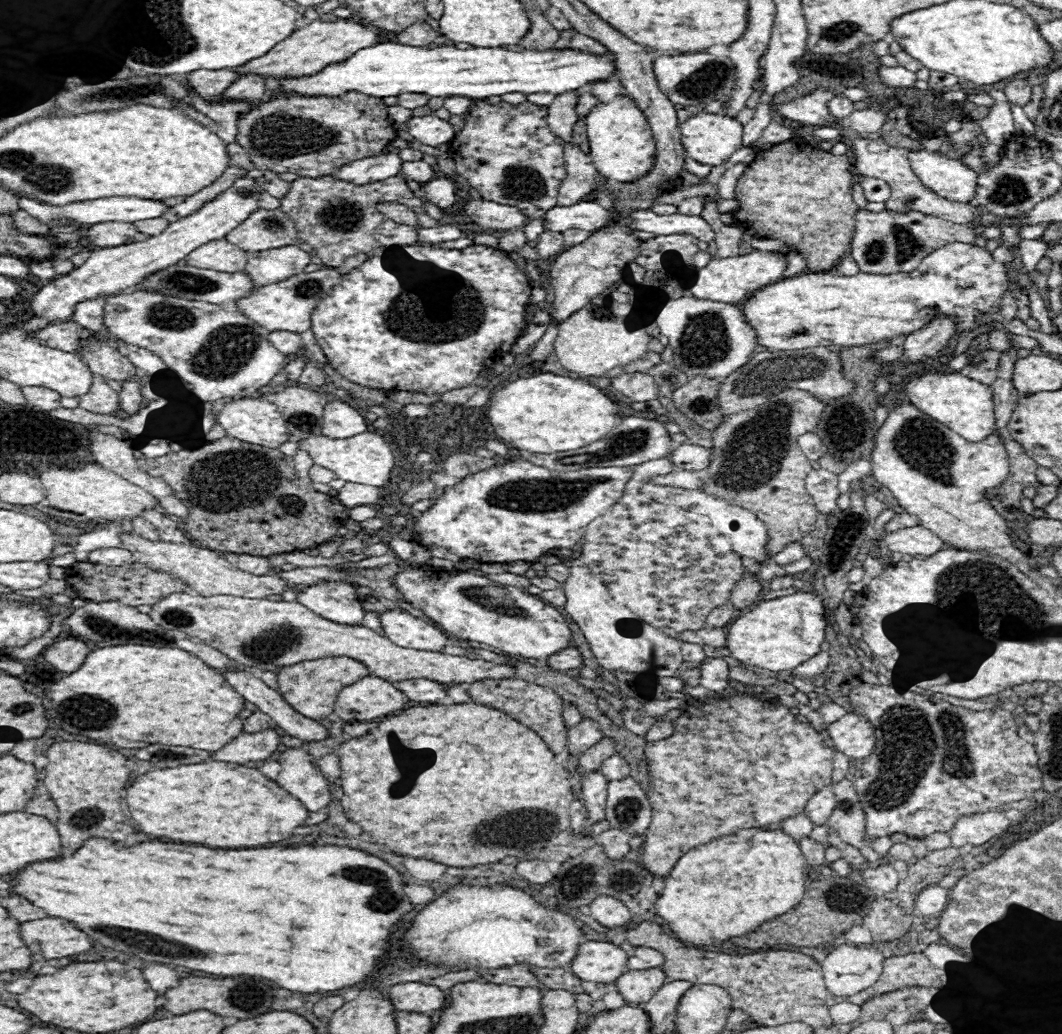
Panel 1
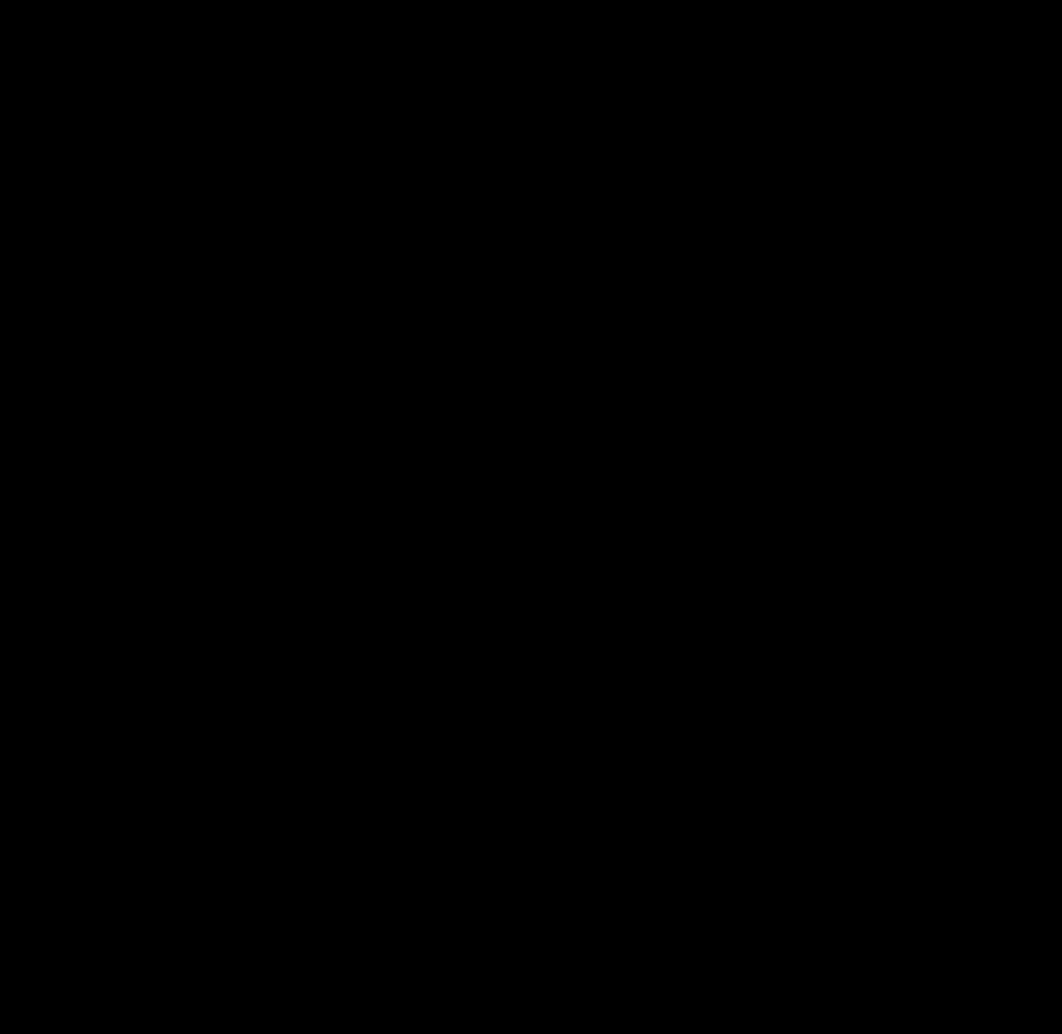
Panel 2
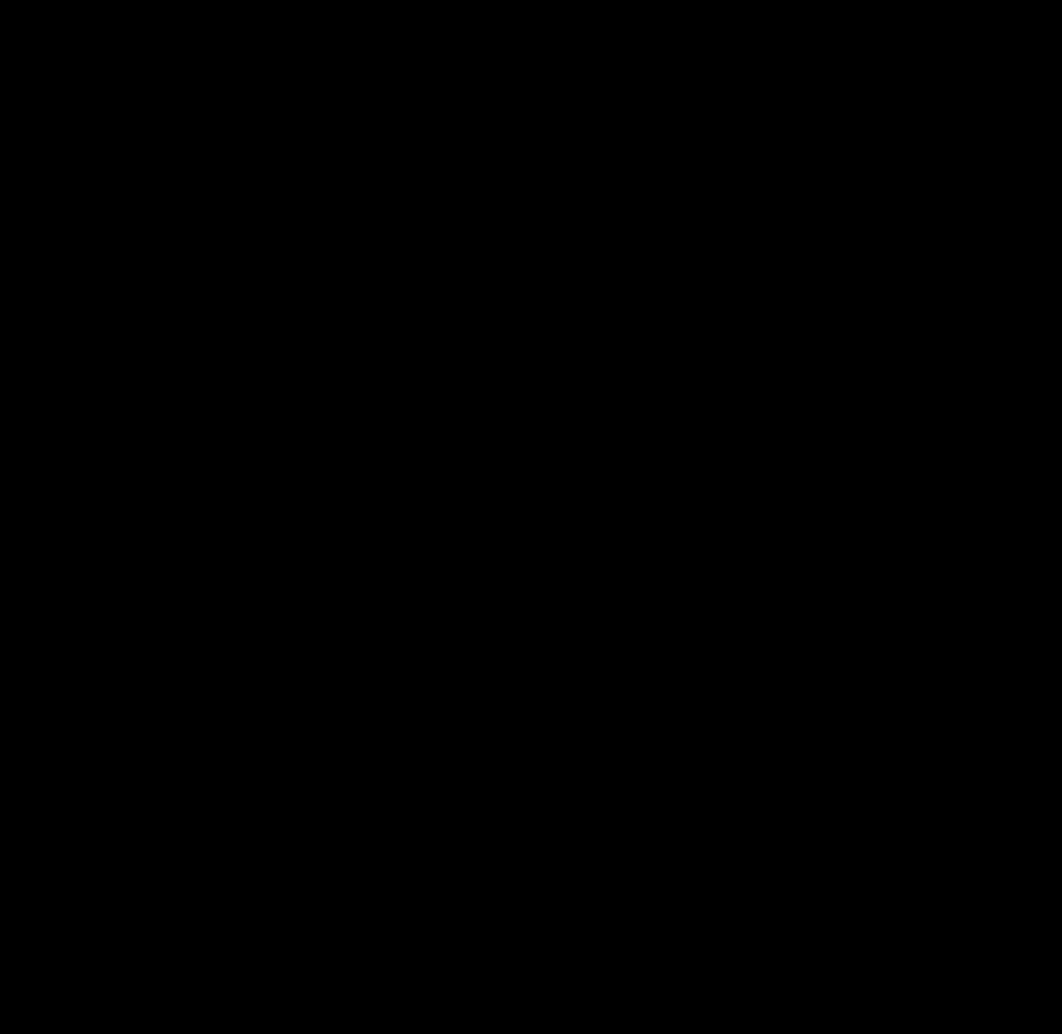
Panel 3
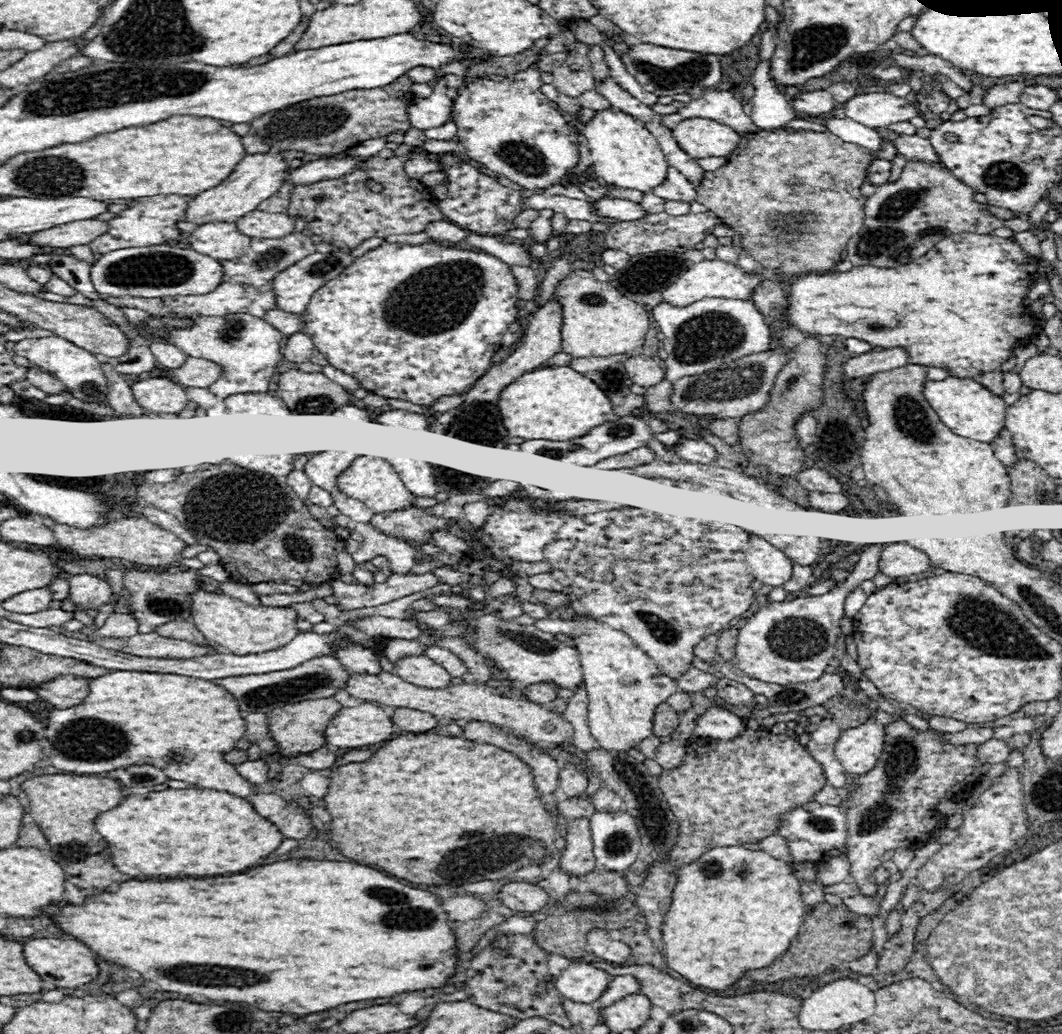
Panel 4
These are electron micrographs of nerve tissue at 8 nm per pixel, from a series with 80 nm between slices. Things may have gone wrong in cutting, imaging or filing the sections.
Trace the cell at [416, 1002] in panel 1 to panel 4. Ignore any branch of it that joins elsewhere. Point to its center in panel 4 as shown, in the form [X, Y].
[371, 1022]

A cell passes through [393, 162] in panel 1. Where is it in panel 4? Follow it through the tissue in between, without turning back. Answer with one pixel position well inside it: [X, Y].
[320, 170]

